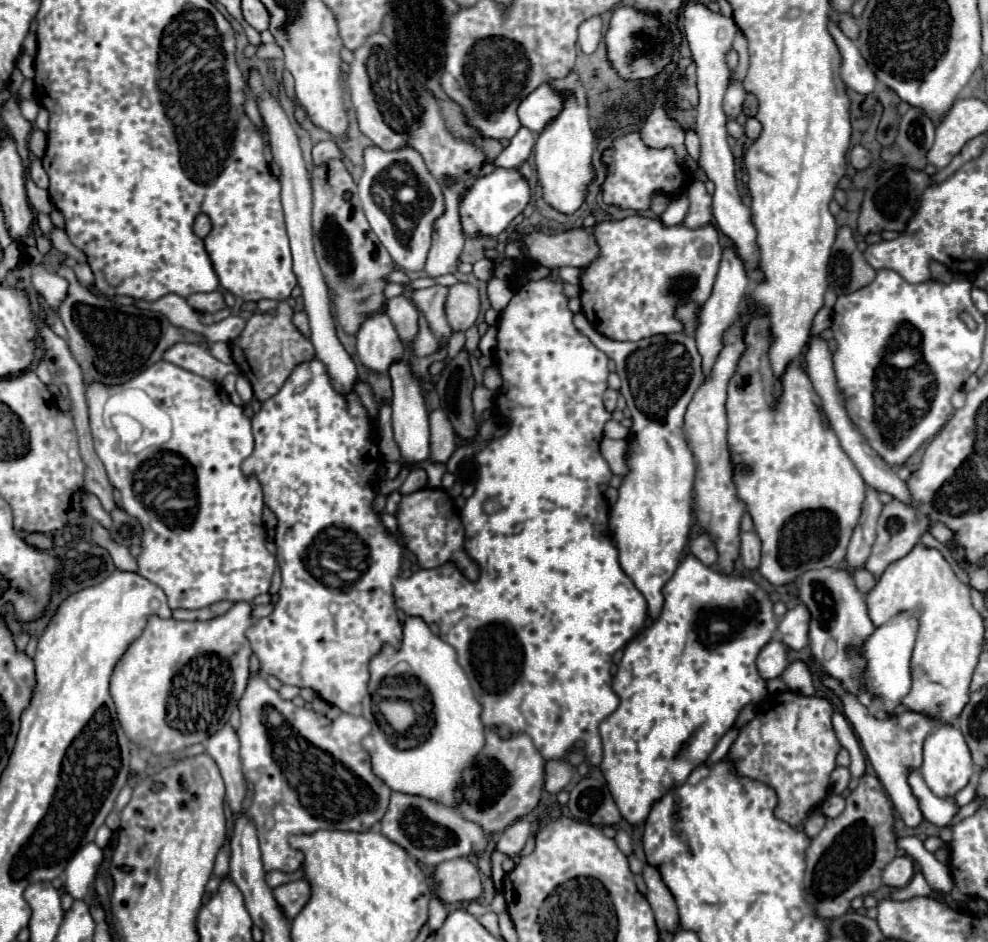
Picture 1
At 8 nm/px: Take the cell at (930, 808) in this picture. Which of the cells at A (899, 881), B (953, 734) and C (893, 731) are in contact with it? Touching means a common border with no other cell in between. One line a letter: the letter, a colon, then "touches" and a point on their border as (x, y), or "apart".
A: apart
B: touches (929, 787)
C: touches (911, 790)

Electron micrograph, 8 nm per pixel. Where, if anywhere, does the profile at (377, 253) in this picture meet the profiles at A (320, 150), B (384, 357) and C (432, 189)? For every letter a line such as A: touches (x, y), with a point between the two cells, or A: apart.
A: touches (327, 160)
B: touches (364, 316)
C: touches (369, 223)

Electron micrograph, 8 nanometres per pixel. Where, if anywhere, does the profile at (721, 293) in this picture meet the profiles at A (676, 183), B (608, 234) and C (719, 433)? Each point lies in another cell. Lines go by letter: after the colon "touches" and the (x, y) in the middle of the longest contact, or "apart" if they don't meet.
A: apart
B: touches (715, 278)
C: touches (722, 348)

